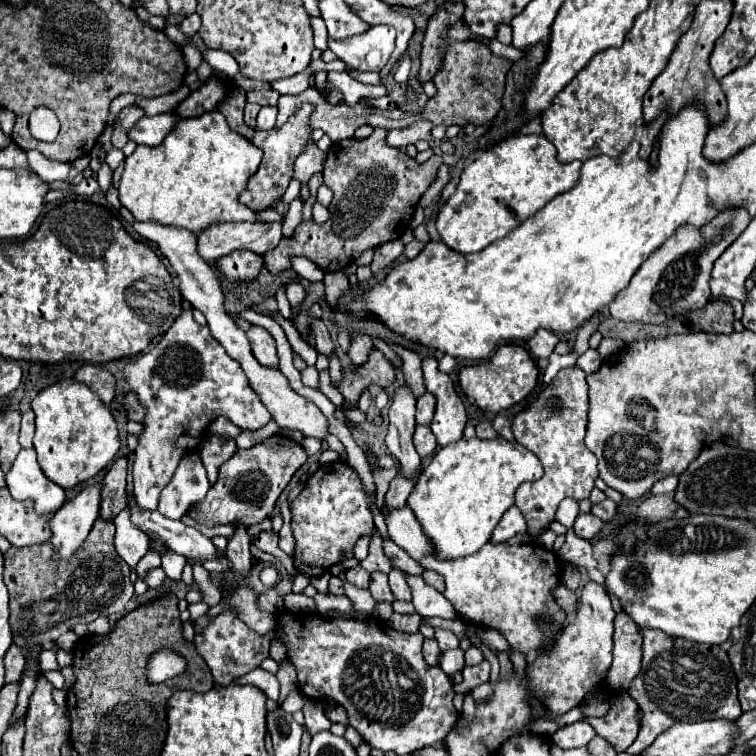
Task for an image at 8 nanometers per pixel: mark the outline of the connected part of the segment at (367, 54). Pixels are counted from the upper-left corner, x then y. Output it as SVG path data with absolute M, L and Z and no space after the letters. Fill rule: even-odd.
M374 25L366 33L344 41L328 39L328 47L336 57L358 71L380 71L394 53L394 43L396 31L390 25Z

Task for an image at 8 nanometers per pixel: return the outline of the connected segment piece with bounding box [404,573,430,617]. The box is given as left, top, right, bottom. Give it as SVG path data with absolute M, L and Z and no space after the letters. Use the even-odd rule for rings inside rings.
M406 575L406 581L412 589L412 603L422 617L430 617L430 585L424 583L420 575Z

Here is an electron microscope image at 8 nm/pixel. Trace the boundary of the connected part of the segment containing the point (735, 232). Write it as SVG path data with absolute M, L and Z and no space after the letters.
M728 209L702 229L686 225L680 227L666 247L660 247L654 255L650 255L638 273L634 273L628 287L614 297L614 301L608 305L610 317L624 323L658 325L682 311L702 309L710 301L710 271L714 261L748 227L748 223L750 215L744 209Z

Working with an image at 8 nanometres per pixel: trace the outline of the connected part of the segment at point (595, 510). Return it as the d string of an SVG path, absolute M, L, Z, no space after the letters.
M604 499L602 503L592 505L592 515L596 515L598 519L610 523L610 521L614 521L616 515L618 515L618 511L616 511L616 503L614 503L612 499Z

